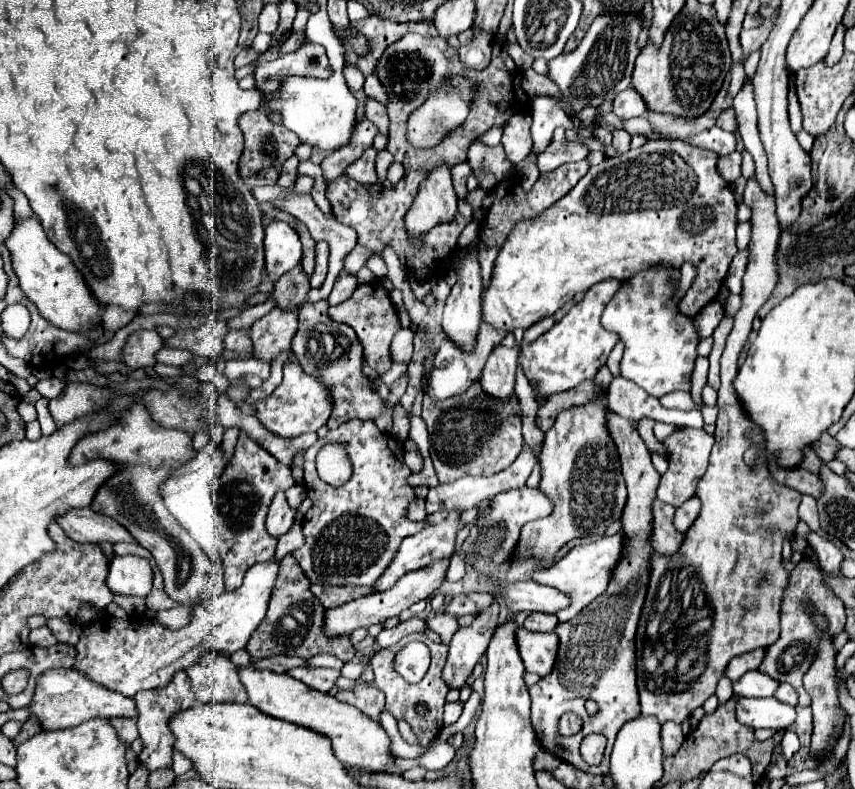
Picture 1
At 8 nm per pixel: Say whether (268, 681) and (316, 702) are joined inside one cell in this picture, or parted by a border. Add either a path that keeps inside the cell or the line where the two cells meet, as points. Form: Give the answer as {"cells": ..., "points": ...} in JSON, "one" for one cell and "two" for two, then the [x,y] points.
{"cells":"one","points":[[290,706]]}

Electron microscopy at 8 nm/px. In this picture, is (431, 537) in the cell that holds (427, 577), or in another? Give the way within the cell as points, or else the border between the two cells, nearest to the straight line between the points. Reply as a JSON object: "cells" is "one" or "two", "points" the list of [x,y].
{"cells":"two","points":[[372,592],[386,591],[403,575],[427,567],[427,565],[432,565],[435,561],[449,559]]}

